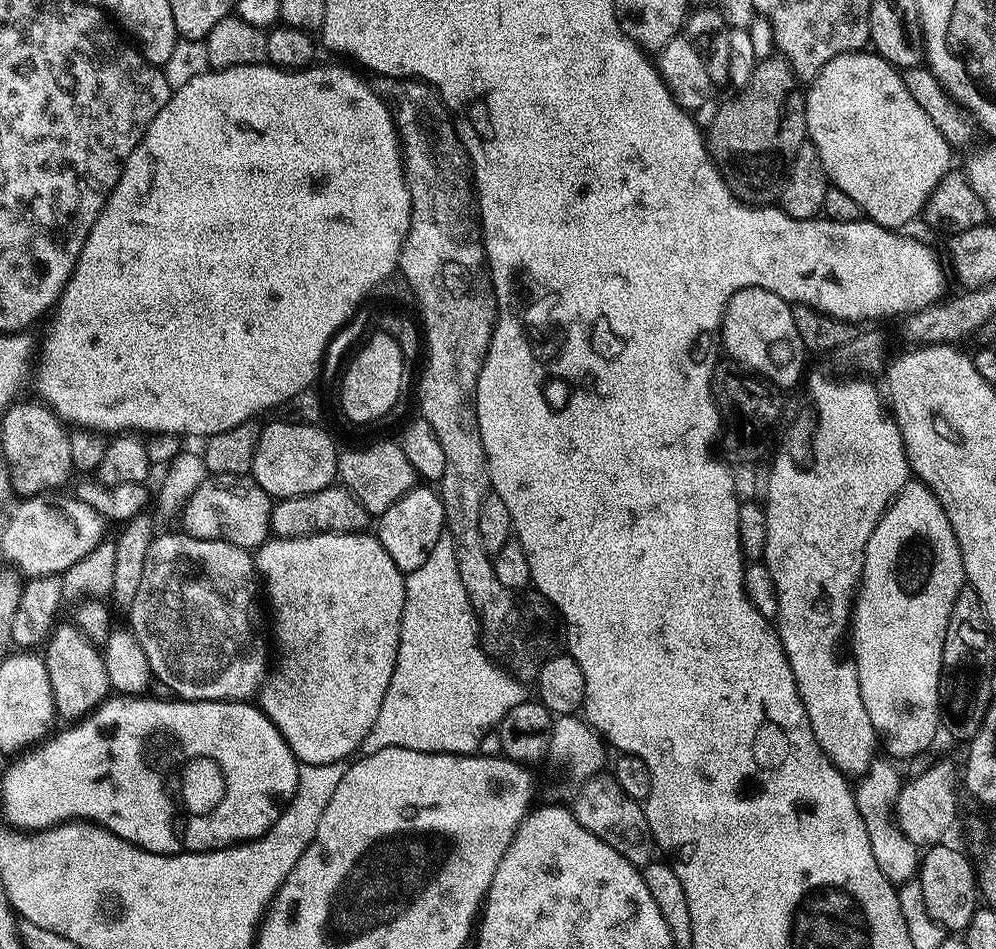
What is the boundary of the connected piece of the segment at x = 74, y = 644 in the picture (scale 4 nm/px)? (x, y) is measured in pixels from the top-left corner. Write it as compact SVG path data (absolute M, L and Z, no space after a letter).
M75 623L57 627L47 641L48 649L42 652L50 690L54 694L57 717L64 722L79 722L95 712L110 696L110 685L101 649L82 634Z

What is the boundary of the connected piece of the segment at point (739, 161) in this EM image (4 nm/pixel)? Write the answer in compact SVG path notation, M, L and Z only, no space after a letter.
M782 58L759 61L752 69L744 88L733 100L728 100L712 116L708 128L706 124L706 147L712 163L720 171L720 176L732 195L741 204L749 206L772 206L777 203L784 189L784 181L792 169L798 150L806 143L808 123L806 122L806 96L801 81L797 80L792 67Z

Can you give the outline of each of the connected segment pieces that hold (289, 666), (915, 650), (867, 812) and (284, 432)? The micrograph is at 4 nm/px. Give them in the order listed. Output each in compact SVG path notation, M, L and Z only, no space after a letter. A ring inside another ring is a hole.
M354 532L269 538L255 549L254 559L263 595L268 595L272 607L272 632L277 644L276 665L267 669L258 688L258 707L282 734L300 764L347 761L370 734L378 710L382 710L390 674L394 674L405 573L394 566L394 558L386 554L375 535Z
M909 479L908 485L885 510L878 526L874 526L870 542L866 542L864 565L850 617L851 659L856 665L862 702L883 751L885 748L889 757L897 756L892 757L897 761L926 751L935 742L936 731L941 731L940 671L944 665L946 630L954 602L965 586L962 550L958 550L958 538L954 538L946 510L942 510L938 498L934 498L925 484Z
M878 758L873 761L869 772L859 779L855 785L854 795L858 814L862 814L862 822L866 822L866 834L870 834L870 846L874 850L874 862L878 862L878 870L886 874L891 884L907 884L910 880L917 879L920 870L921 849L906 834L902 834L896 827L894 819L894 807L896 798L900 793L902 777L896 773L897 765L887 759ZM892 763L892 764L887 764ZM860 784L860 785L859 785Z
M276 418L273 424L265 423L261 427L257 448L254 450L251 479L273 498L305 496L329 487L338 476L338 447L332 441L331 434L322 427L319 423L294 424L283 418Z

